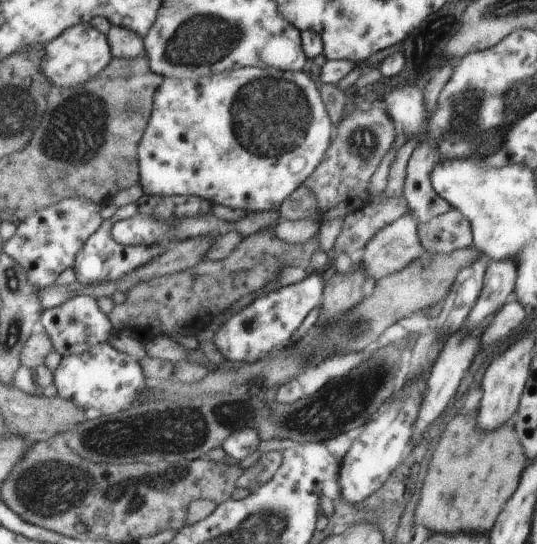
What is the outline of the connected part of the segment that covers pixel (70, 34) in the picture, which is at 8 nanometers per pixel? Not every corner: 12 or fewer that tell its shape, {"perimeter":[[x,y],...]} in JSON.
{"perimeter":[[74,26],[46,46],[52,85],[79,87],[115,58],[109,36]]}

